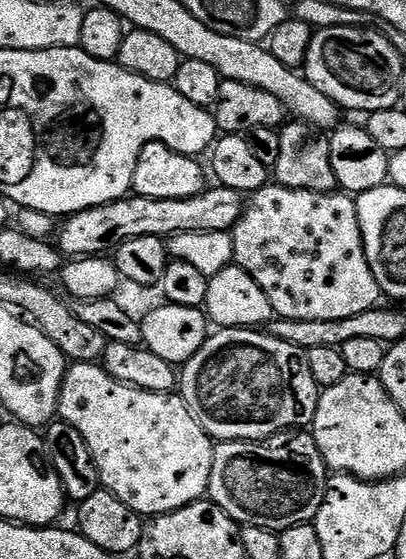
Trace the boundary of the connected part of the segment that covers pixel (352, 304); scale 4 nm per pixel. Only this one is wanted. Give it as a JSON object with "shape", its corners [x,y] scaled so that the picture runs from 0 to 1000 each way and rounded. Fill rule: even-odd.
{"shape":[[[658,333],[613,352],[596,388],[571,410],[571,420],[576,472],[621,490],[631,512],[660,526],[660,540],[670,540],[677,567],[697,572],[828,576],[933,549],[943,535],[897,454],[882,367],[869,349],[840,340],[771,343]]]}

